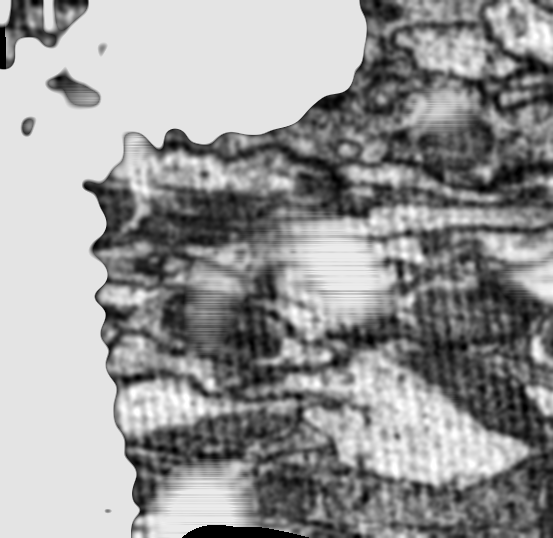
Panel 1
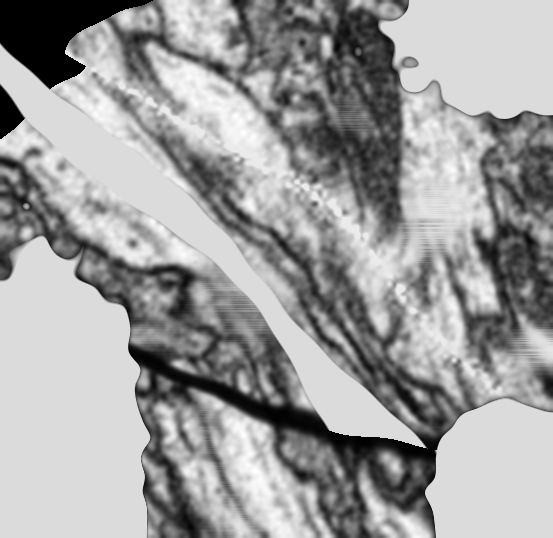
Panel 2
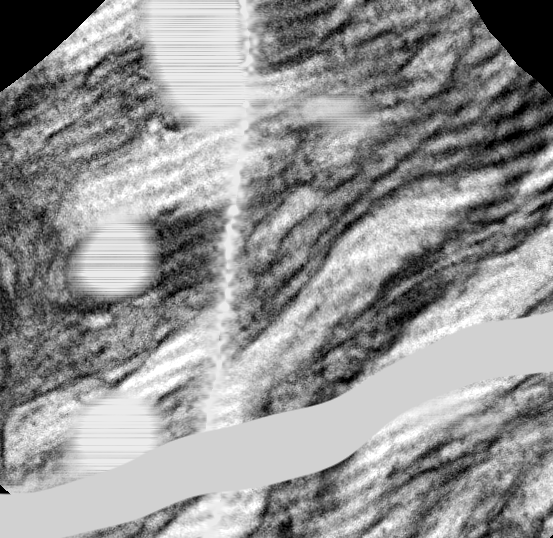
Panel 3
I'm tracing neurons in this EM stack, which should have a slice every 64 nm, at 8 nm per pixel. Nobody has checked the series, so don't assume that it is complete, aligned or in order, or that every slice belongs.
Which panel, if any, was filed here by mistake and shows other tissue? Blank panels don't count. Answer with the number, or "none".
none

